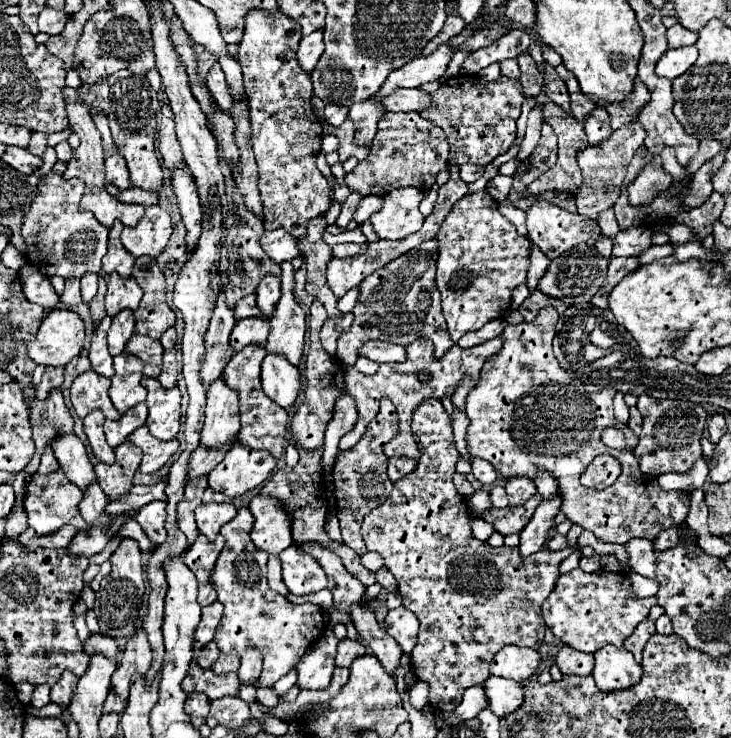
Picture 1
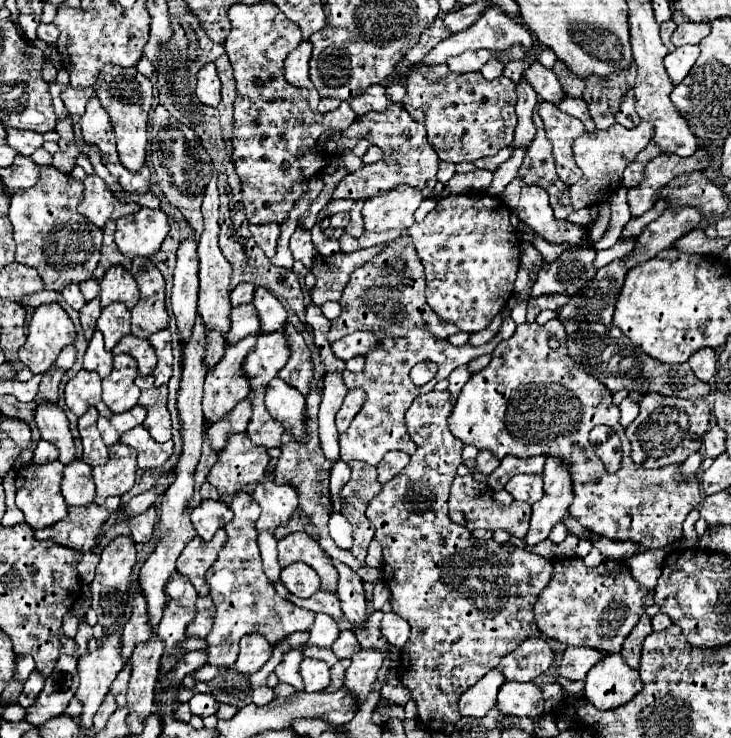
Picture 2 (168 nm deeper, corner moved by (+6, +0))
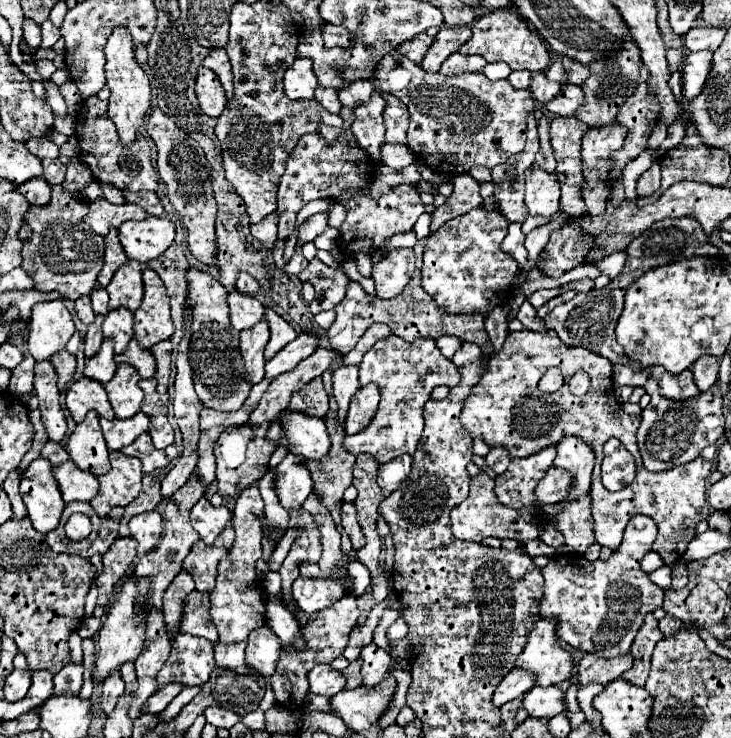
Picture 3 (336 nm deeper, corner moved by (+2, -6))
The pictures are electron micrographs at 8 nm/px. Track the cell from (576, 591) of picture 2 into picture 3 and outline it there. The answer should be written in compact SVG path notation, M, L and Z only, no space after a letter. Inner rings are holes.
M635 515L625 529L623 543L607 561L587 561L583 555L555 555L541 569L545 577L539 613L557 619L557 637L567 645L595 653L597 657L617 657L629 653L631 643L643 625L643 617L663 603L665 589L655 587L641 569L641 559L651 551L657 527L649 517Z

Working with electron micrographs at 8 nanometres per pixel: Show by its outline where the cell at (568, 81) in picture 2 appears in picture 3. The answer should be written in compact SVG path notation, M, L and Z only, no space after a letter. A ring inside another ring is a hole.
M563 57L561 59L563 61L563 67L565 67L565 71L567 71L567 77L569 77L569 83L577 83L577 85L581 85L587 77L589 77L589 67L587 65L581 65L579 61L571 61L569 57Z

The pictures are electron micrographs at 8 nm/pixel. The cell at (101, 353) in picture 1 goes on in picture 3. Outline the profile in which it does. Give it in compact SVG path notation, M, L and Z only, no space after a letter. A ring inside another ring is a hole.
M105 339L103 345L101 345L101 351L95 357L87 359L83 375L91 377L99 383L107 383L115 375L115 369L117 369L117 365L113 361L113 355L115 355L113 343L111 343L111 339Z

